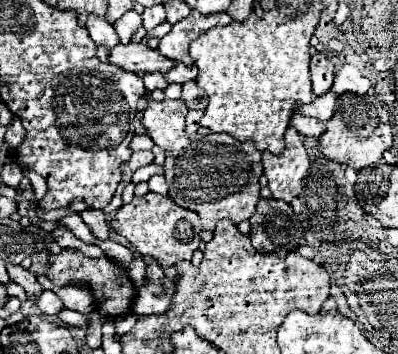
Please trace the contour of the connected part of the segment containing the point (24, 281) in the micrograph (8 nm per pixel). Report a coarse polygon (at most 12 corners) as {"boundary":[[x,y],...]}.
{"boundary":[[7,261],[9,277],[27,291],[31,301],[43,291],[35,275]]}

